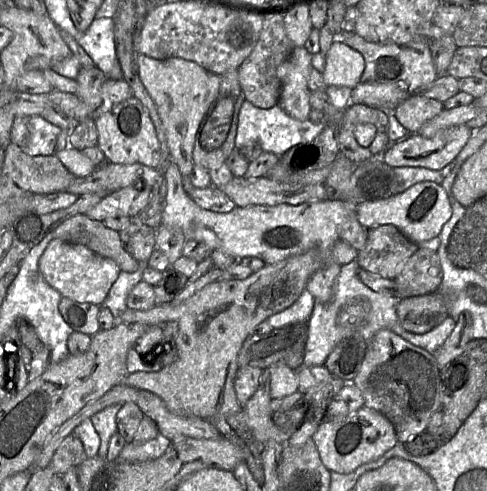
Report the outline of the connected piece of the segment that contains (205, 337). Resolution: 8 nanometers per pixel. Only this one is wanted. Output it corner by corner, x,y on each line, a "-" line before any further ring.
339,239
329,248
315,247
303,254
265,266
244,280
217,280
207,284
180,304
171,302
148,310
127,308
119,317
123,323
140,322
164,325
177,321
177,359
159,371
128,373
123,383
158,396
175,414
205,420
217,414
232,415
242,408
236,398
234,379
238,370
238,353
256,326
268,317
290,307
306,289
309,278
330,263
348,264
357,260
358,252

